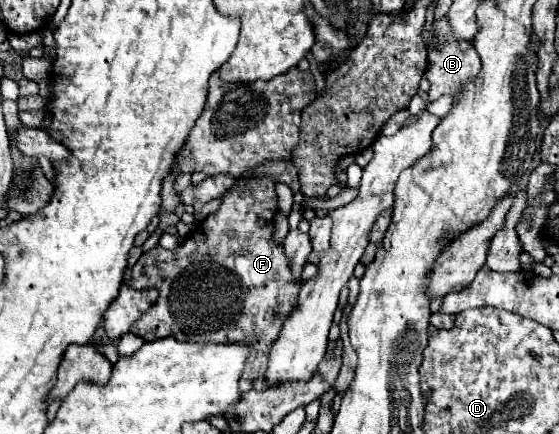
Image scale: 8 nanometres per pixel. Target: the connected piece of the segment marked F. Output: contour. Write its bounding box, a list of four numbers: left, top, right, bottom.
[124,165,302,391]

